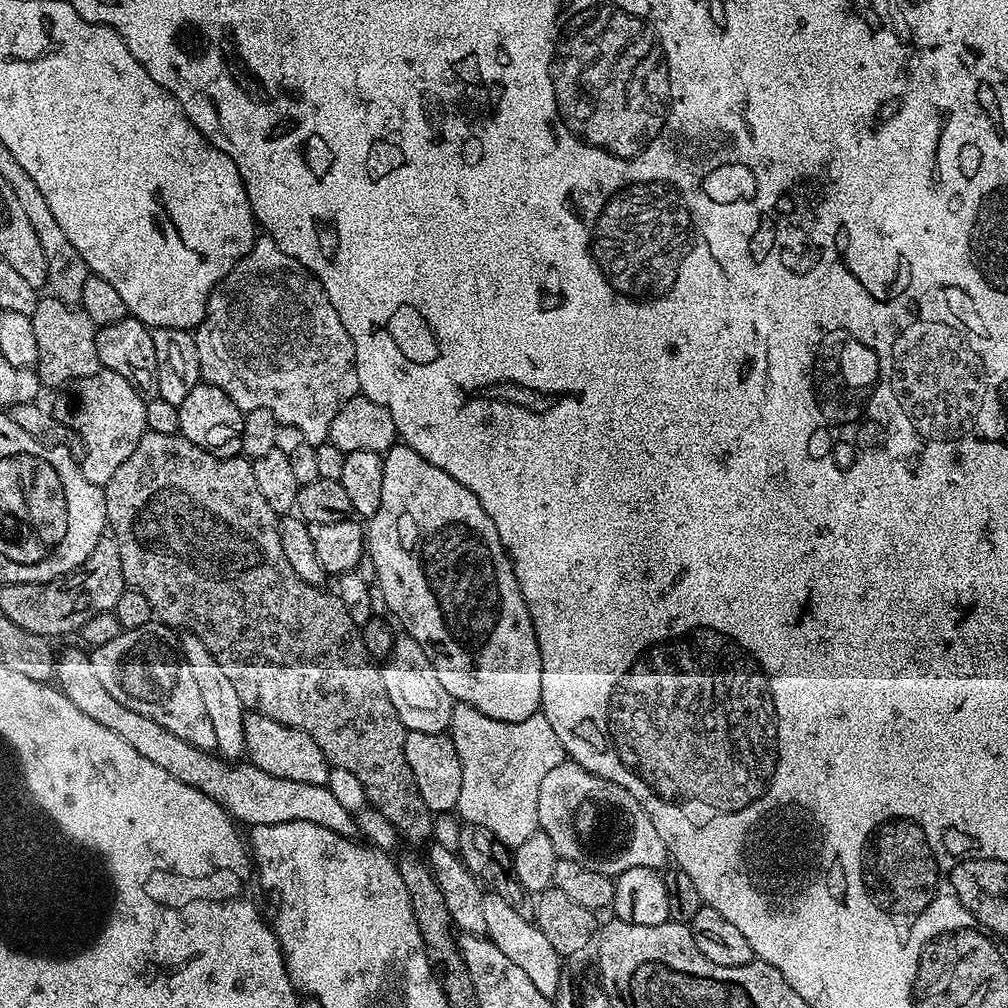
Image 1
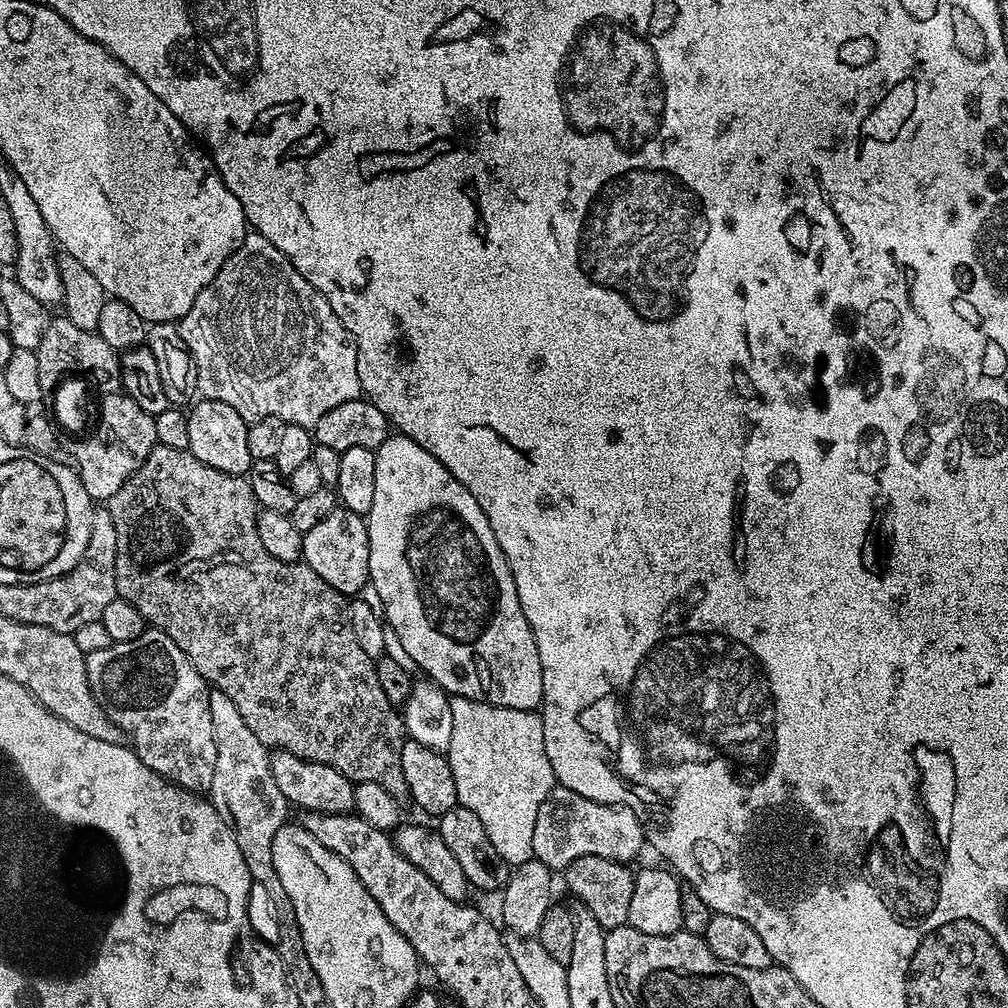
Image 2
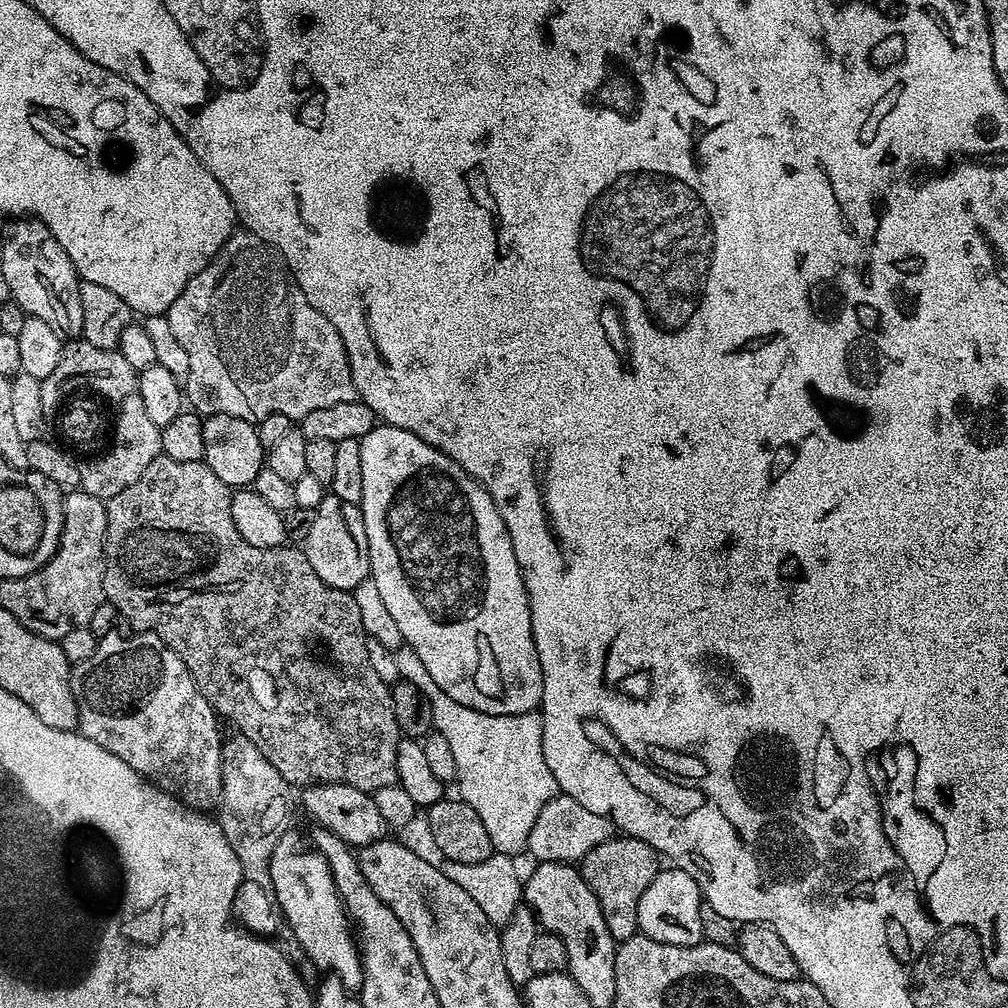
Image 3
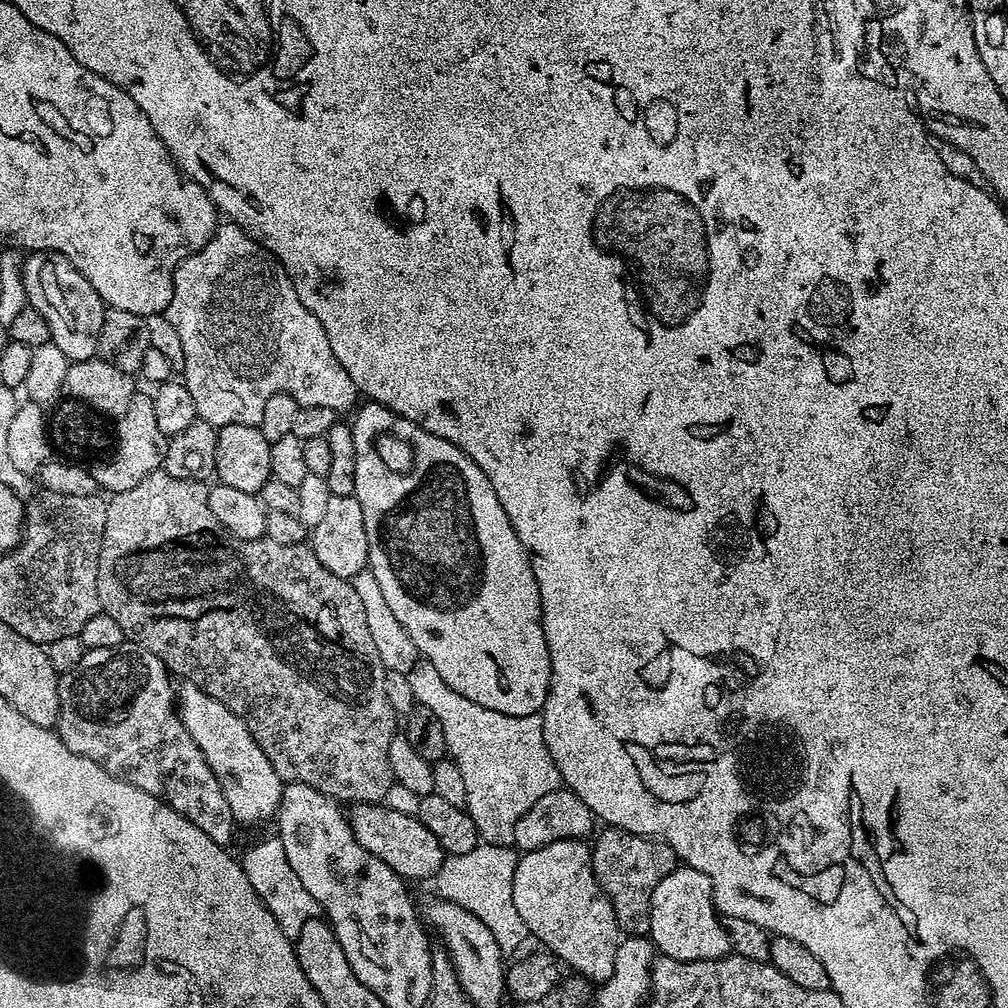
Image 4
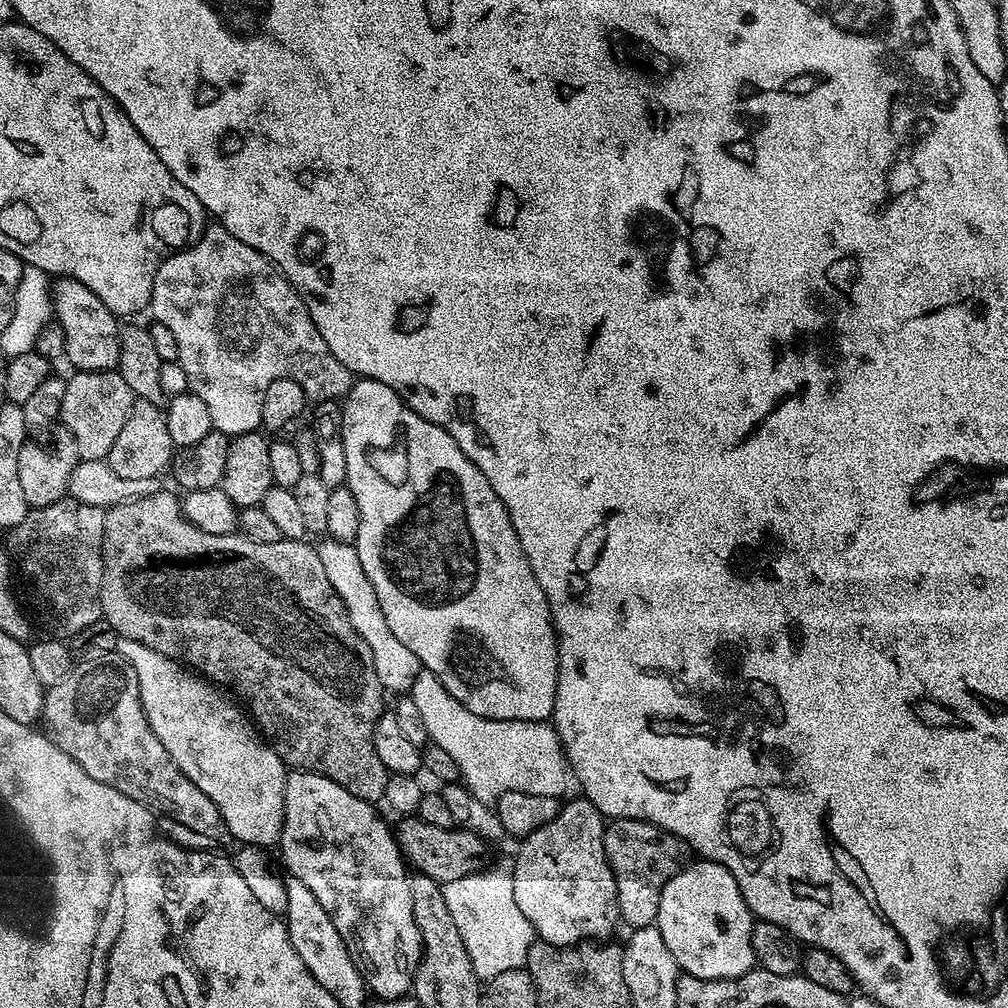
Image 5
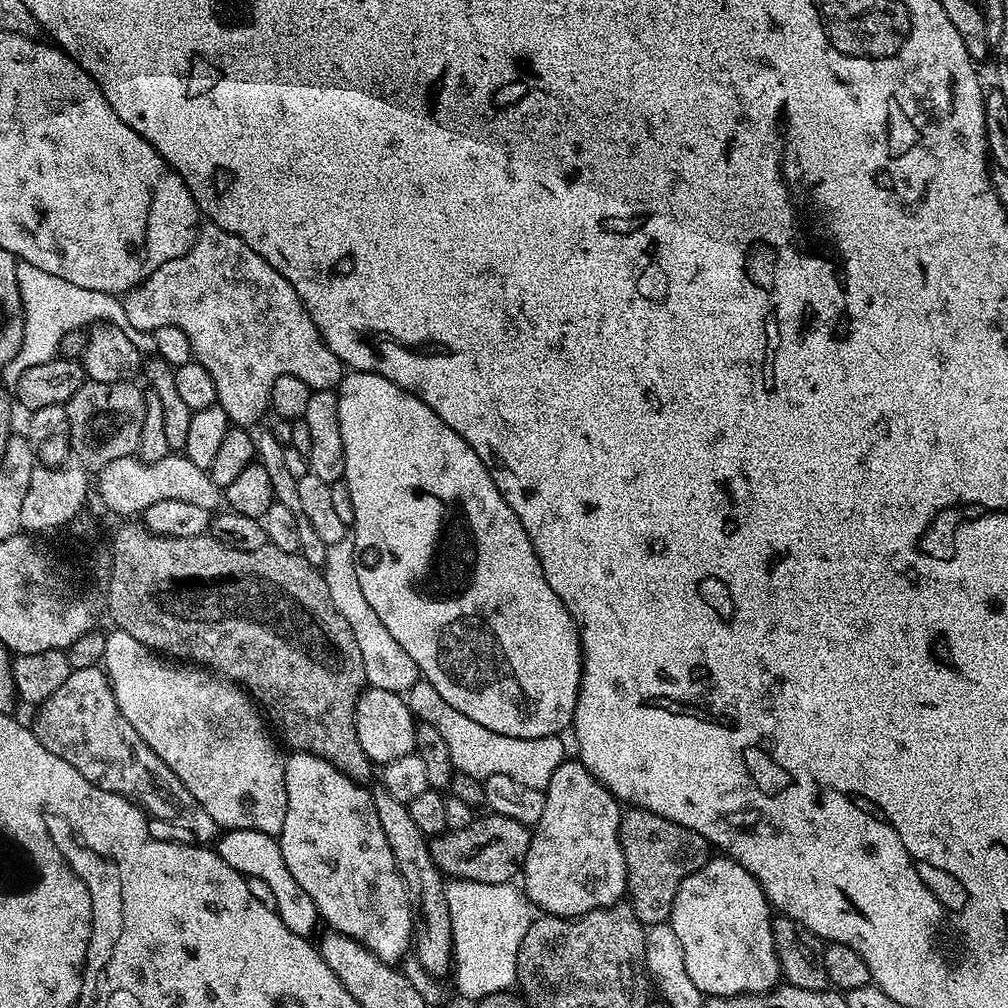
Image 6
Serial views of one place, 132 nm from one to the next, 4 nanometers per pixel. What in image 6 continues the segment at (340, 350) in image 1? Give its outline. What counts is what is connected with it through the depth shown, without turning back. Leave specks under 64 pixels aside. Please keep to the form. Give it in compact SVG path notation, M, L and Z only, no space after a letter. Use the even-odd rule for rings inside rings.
M215 222L205 223L186 254L158 266L150 278L123 297L122 303L126 318L138 326L141 334L151 334L158 326L178 326L190 338L193 357L214 378L216 403L226 410L229 421L236 426L252 426L264 411L269 411L270 390L278 378L302 378L306 386L319 390L335 389L346 375L346 365L326 346L294 286L270 262L254 254L242 238L222 230Z

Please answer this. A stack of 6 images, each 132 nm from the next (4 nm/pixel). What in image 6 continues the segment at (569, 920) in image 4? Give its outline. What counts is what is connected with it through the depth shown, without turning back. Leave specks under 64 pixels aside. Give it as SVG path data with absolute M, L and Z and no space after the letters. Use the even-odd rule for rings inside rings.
M566 758L558 766L558 770L554 770L554 778L550 778L547 789L544 792L545 806L542 807L542 816L539 821L531 829L532 841L528 847L528 853L524 859L524 867L522 869L522 891L533 905L541 913L549 916L585 916L588 912L593 912L599 908L609 908L611 904L621 903L625 899L626 889L628 887L628 875L626 874L626 858L624 857L624 847L620 841L620 817L622 815L621 801L616 799L614 794L610 794L606 790L606 786L602 786L602 782L598 782L598 778L594 778L594 774L590 774L590 770L586 770L586 766L579 758Z

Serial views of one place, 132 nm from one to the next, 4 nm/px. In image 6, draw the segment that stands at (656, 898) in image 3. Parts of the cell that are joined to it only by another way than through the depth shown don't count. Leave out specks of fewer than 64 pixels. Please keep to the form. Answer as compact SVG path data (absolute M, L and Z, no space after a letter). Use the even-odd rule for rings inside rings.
M713 855L678 886L670 923L674 934L678 934L678 942L682 942L686 971L705 997L753 996L755 992L770 992L781 983L780 963L774 950L773 915L774 909L754 874L730 856Z

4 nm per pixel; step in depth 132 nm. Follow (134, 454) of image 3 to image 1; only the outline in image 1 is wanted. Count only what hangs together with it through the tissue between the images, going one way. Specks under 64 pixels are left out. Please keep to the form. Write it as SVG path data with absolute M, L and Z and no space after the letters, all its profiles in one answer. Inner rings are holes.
M101 370L90 374L90 378L75 381L76 388L76 424L78 440L84 443L84 457L78 463L86 482L108 484L118 471L118 466L134 454L134 446L148 431L146 422L146 400L122 374Z

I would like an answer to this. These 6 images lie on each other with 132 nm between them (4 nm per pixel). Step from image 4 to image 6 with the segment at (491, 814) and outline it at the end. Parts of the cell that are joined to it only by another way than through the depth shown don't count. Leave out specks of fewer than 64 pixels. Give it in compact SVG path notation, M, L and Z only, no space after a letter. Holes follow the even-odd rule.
M419 678L414 686L406 693L408 709L417 721L434 726L438 734L450 746L450 758L453 769L465 772L479 780L485 780L494 774L506 774L514 782L522 786L537 789L547 789L550 778L554 778L554 770L558 770L560 763L566 759L563 739L560 736L546 738L506 738L506 734L494 734L494 730L486 730L486 726L466 718L430 686L426 679Z

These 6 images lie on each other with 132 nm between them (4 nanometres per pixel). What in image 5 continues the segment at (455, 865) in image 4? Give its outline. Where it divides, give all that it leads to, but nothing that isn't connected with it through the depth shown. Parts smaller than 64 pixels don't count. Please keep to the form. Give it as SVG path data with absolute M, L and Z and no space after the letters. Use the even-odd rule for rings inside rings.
M506 863L497 868L485 867L478 872L466 874L464 878L454 878L454 882L442 885L446 907L454 917L458 926L458 934L462 934L462 946L466 946L466 954L470 954L470 966L474 966L474 974L482 982L487 982L506 970L525 967L528 963L528 951L538 937L530 926L530 918L518 910L518 902L514 902L514 874Z

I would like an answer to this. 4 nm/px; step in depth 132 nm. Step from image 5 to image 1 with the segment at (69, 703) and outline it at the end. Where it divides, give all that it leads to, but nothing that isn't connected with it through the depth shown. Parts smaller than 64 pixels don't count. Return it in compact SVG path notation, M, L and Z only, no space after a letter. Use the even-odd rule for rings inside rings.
M153 622L138 626L138 630L121 630L118 638L106 642L106 646L91 649L90 655L94 674L98 674L98 682L106 686L106 694L118 698L122 706L130 706L134 714L154 718L158 726L166 726L170 734L178 734L178 738L190 742L190 746L215 749L214 726L206 715L194 674L180 653L180 636L167 624Z

